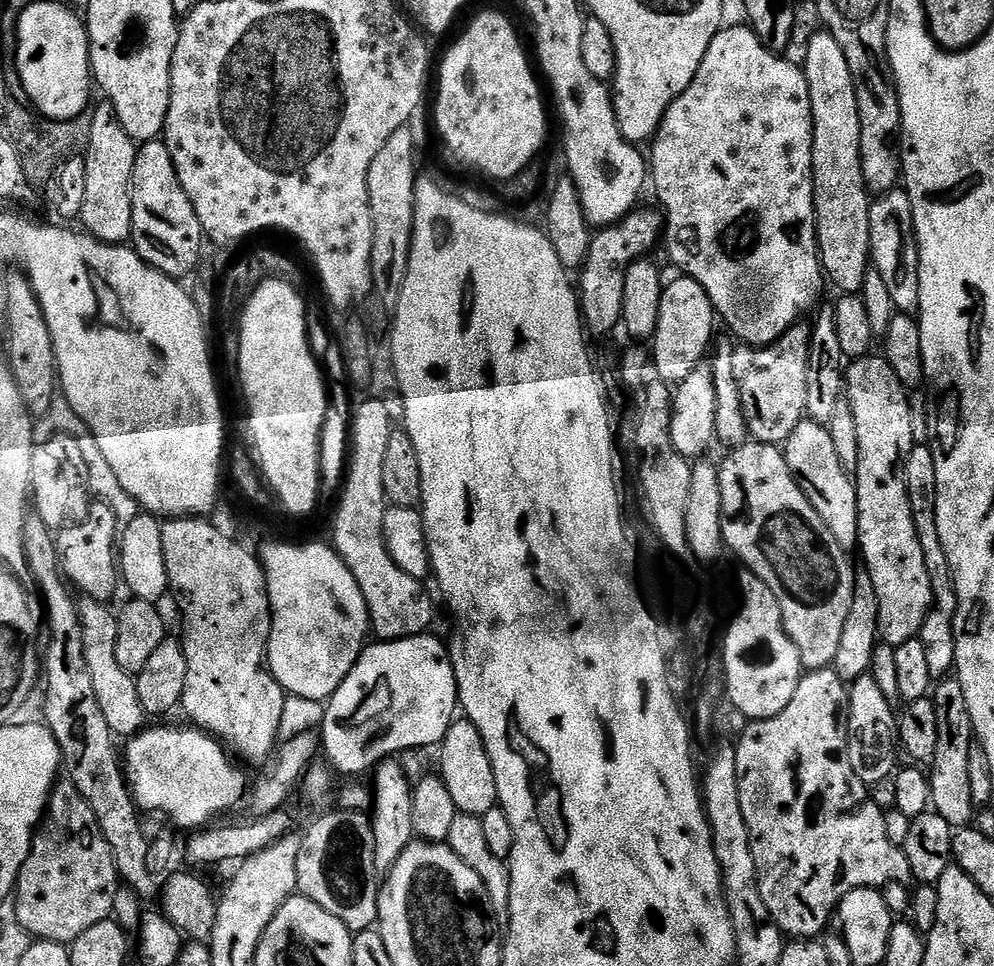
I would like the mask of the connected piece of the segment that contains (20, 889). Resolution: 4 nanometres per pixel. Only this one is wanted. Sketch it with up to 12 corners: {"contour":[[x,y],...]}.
{"contour":[[78,786],[52,789],[16,880],[29,937],[112,916],[112,851]]}

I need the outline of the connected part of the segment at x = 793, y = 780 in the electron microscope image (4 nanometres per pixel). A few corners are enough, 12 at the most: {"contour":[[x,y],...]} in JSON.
{"contour":[[805,671],[736,746],[762,902],[819,937],[913,883],[848,753],[848,689]]}

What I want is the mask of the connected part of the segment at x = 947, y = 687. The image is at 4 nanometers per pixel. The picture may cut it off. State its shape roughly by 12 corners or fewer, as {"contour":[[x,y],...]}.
{"contour":[[959,678],[930,696],[938,747],[930,765],[931,807],[953,830],[969,827],[970,706]]}

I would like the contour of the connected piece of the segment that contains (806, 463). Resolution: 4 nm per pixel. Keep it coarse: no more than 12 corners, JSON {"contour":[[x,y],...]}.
{"contour":[[805,418],[782,446],[818,518],[858,544],[856,481],[827,424]]}

